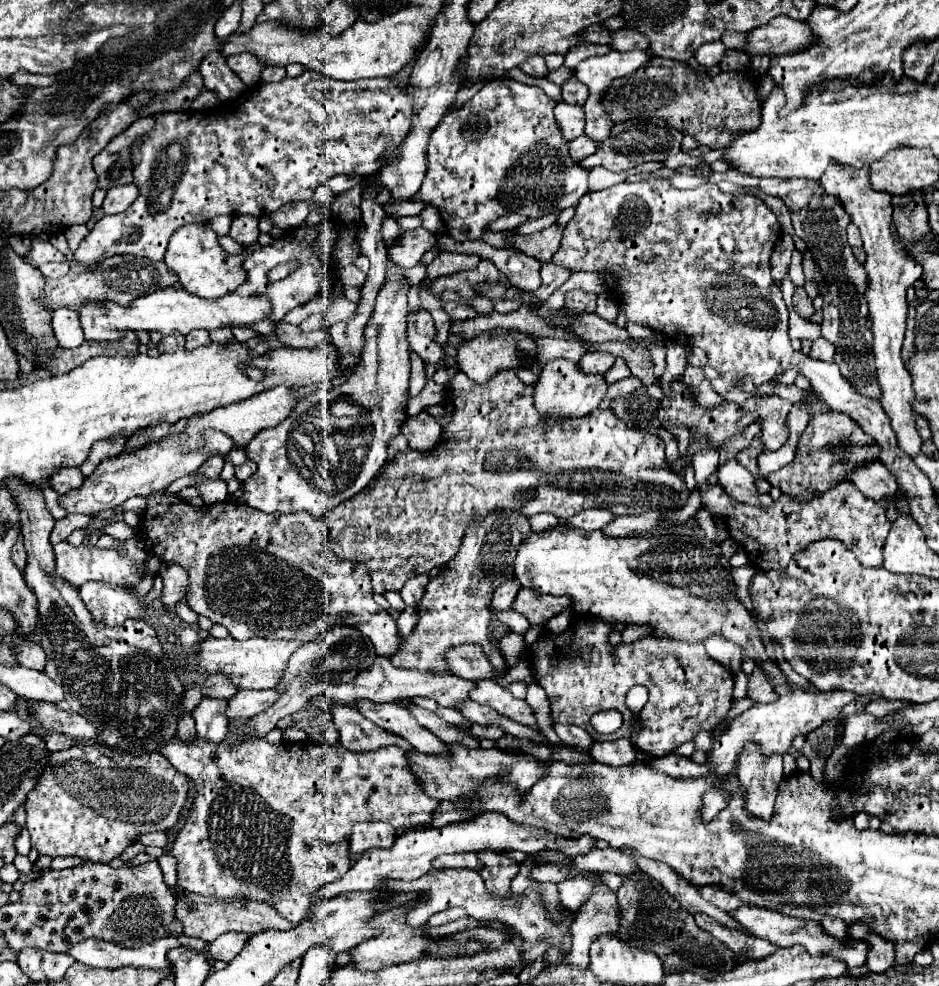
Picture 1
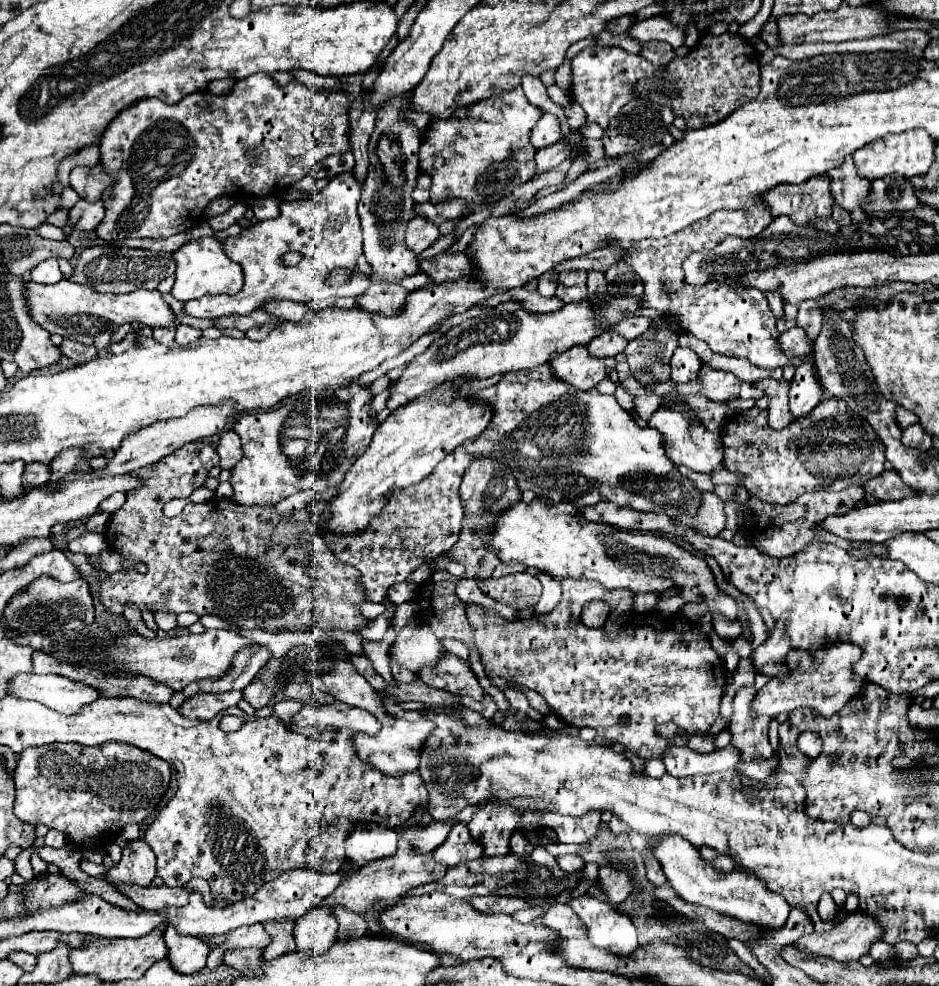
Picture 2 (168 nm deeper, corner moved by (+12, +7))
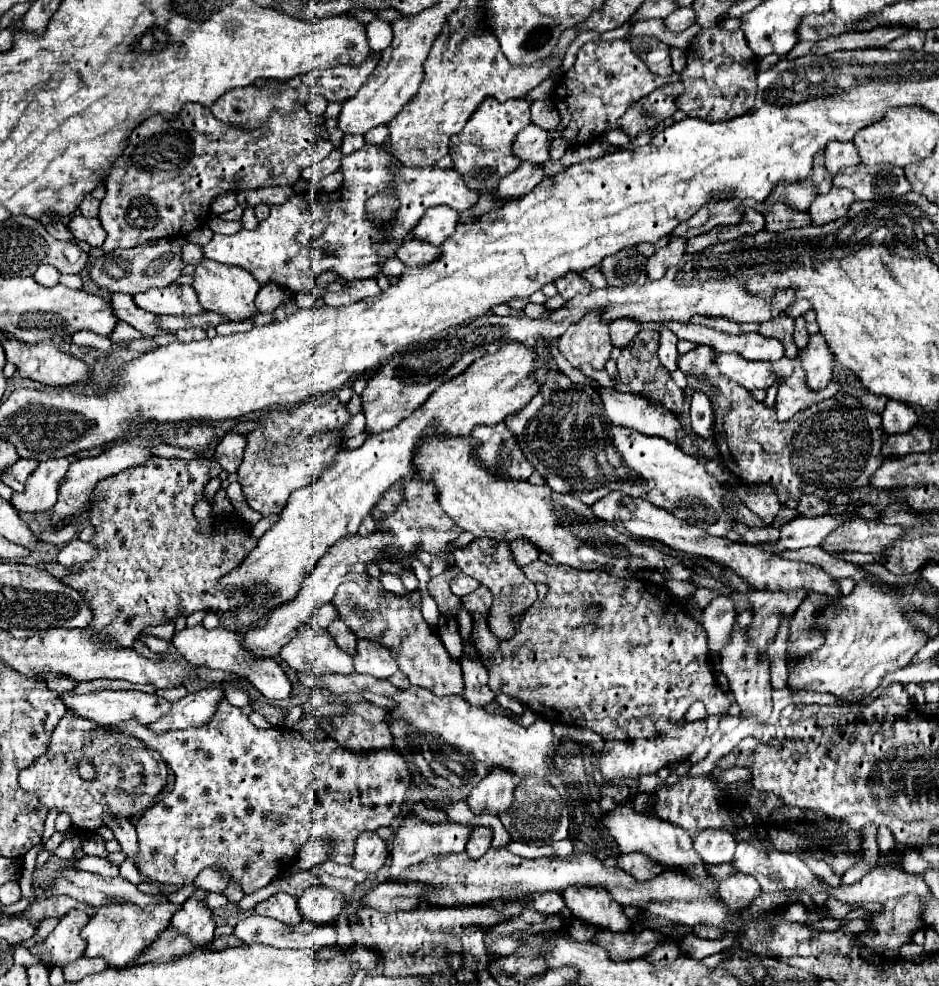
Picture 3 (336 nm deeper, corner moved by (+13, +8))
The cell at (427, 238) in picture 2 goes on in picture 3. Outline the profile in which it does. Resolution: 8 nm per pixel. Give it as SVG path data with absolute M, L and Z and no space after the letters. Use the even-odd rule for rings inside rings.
M428 208L426 214L418 220L412 236L418 240L426 240L428 244L442 246L442 242L454 234L458 222L460 214L452 208Z

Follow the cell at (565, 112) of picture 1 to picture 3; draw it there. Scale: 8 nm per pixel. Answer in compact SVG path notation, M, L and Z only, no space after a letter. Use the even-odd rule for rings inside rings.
M526 126L512 142L512 152L518 156L522 162L532 162L532 164L544 164L550 160L548 154L548 132L542 130L540 126Z

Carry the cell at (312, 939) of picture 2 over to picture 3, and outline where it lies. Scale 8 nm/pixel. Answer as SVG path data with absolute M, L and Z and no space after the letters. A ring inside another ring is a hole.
M316 884L306 888L304 896L298 900L300 912L310 922L330 922L340 914L344 906L344 894L336 892L324 884Z

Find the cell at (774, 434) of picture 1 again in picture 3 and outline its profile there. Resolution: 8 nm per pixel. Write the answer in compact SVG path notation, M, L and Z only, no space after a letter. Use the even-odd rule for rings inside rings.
M796 368L790 378L780 380L780 390L776 398L778 420L790 420L802 408L818 404L836 396L842 388L839 381L831 381L824 390L810 390L806 384L806 374L802 368Z

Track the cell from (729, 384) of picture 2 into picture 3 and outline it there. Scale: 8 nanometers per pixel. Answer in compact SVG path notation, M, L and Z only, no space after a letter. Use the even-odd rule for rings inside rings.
M718 354L716 366L720 372L748 390L770 388L776 382L776 374L772 370L772 362L768 360L746 360L734 354Z

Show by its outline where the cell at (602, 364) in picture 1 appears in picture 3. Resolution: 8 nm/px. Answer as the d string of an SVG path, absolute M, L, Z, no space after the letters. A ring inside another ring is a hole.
M630 318L614 320L610 324L610 338L612 338L612 344L618 348L624 348L638 332L640 332L640 324Z

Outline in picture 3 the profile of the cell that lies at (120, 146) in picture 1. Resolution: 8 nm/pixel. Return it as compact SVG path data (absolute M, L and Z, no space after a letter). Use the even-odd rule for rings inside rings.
M82 200L82 204L78 206L78 210L80 210L82 216L96 218L96 216L98 216L98 206L100 206L98 200Z

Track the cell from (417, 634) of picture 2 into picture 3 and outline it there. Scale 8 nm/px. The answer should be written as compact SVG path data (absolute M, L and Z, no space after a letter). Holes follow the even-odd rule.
M358 640L358 652L354 654L354 668L356 672L370 674L376 678L390 678L398 670L398 662L388 648L372 640Z

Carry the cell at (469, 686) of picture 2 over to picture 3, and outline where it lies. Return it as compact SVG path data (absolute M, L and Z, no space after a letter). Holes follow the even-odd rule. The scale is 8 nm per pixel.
M370 578L368 586L344 582L338 586L338 592L334 594L332 606L336 608L338 618L356 634L356 638L374 640L394 650L398 668L408 676L410 684L422 686L436 696L462 694L460 662L450 658L436 630L422 618L420 608L408 602L408 592L400 596L392 592L382 592L378 578Z

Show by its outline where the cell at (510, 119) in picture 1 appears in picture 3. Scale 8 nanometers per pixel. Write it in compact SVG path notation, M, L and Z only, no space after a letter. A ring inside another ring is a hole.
M486 98L482 100L482 104L478 104L474 116L470 116L466 128L458 136L454 136L450 146L454 168L464 176L470 190L494 192L494 188L498 188L498 180L520 166L518 158L510 152L510 142L528 124L530 124L530 104L524 98L506 100L504 104L500 104L494 98Z

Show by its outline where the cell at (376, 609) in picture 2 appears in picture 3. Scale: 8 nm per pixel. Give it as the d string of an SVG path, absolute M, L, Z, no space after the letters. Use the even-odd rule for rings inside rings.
M320 604L320 608L314 608L312 622L318 624L320 628L326 628L334 618L336 618L336 610L332 604Z

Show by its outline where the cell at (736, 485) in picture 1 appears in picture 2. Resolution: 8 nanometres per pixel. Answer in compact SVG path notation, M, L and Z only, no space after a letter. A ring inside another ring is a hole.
M657 409L649 419L649 427L657 429L661 433L667 457L675 465L685 465L697 473L707 473L707 475L711 475L719 467L723 467L725 449L721 443L721 435L711 433L697 423L691 423L685 413L677 413L677 411L669 411L669 409Z

